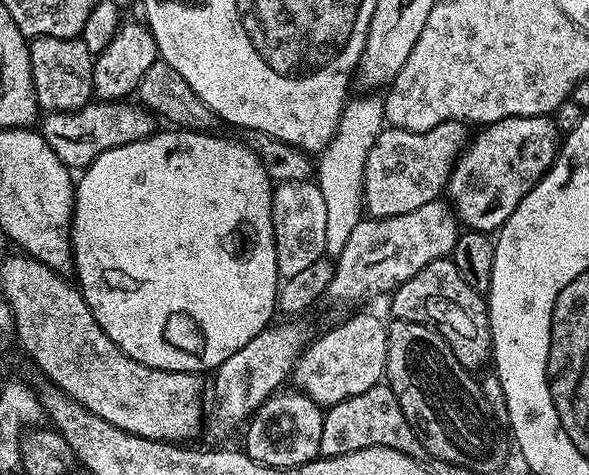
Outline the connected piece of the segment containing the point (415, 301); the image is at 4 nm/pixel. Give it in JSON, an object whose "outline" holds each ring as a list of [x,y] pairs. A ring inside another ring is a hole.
{"outline":[[[452,259],[436,260],[423,266],[419,274],[407,278],[407,282],[393,289],[391,299],[393,301],[390,302],[389,308],[393,311],[393,320],[419,322],[436,328],[464,368],[478,370],[477,368],[490,363],[493,339],[489,325],[489,305],[482,293],[471,290],[471,286],[463,282]]]}

